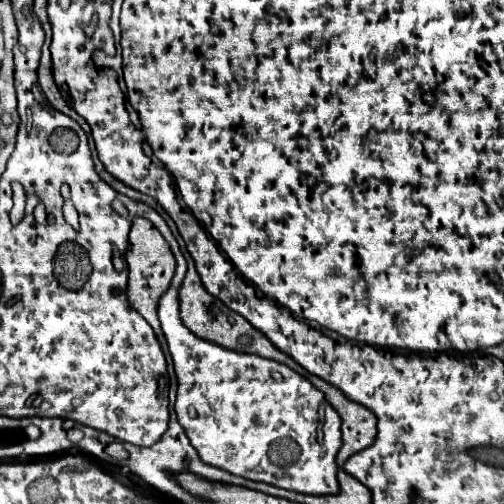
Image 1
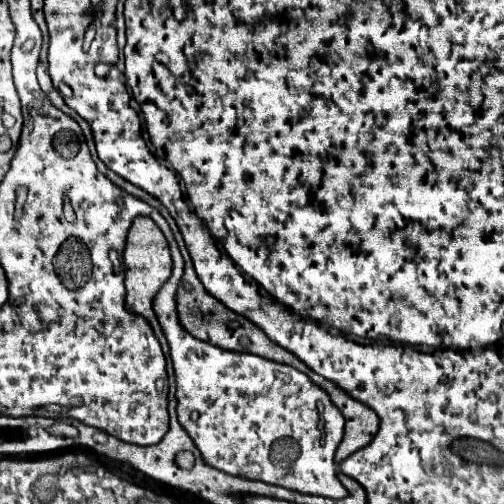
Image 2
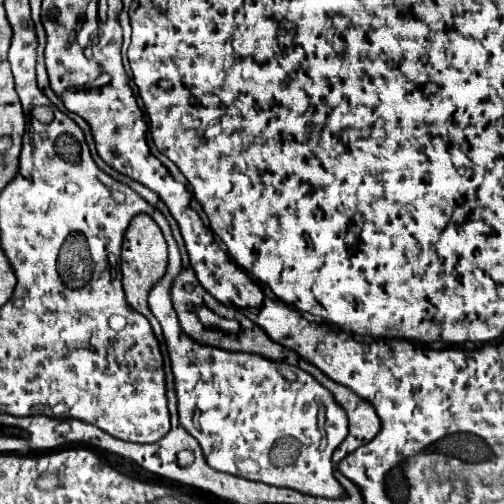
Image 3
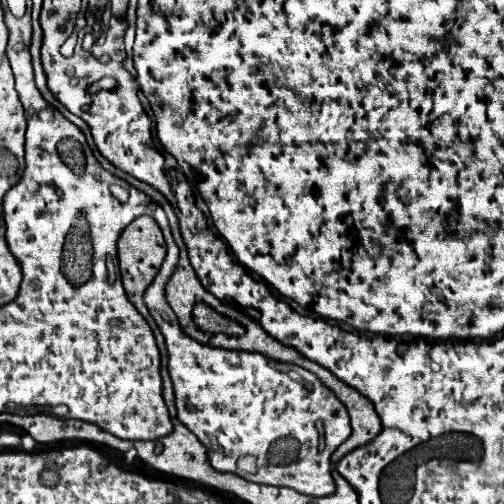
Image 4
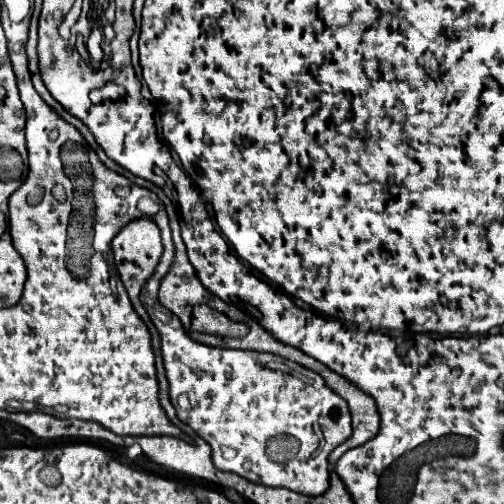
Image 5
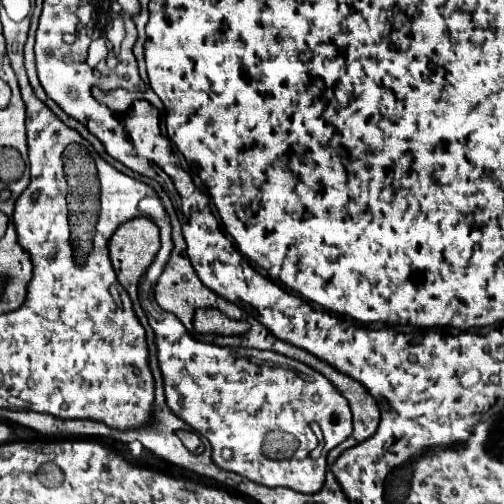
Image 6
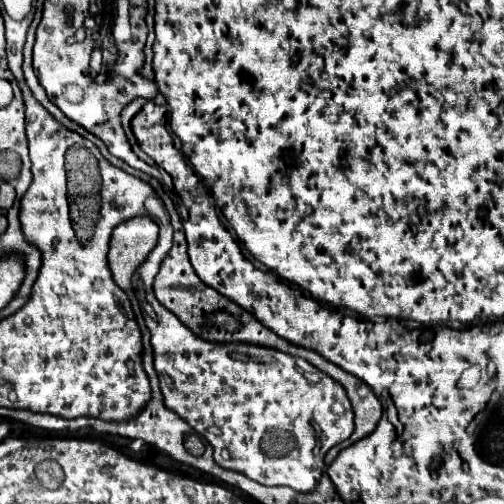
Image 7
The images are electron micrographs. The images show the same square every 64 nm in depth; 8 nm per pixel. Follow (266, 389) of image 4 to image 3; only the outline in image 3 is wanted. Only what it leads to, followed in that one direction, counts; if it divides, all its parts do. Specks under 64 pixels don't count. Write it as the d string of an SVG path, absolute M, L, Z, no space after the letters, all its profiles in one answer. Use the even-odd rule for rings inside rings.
M156 218L156 222L160 224L168 242L168 266L164 274L166 282L158 282L150 290L148 306L160 322L168 346L180 424L200 442L206 462L220 472L270 486L292 488L308 496L344 496L332 468L332 452L348 436L348 416L346 412L342 414L344 408L334 400L330 390L326 390L316 378L298 366L272 362L258 354L212 348L184 336L168 296L168 282L178 276L182 260L168 222L164 218ZM320 400L326 414L324 441L320 441L322 436L318 430Z

